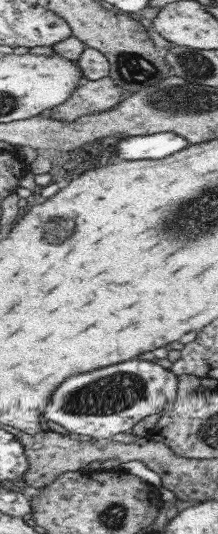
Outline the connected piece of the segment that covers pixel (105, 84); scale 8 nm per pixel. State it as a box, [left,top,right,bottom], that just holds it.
[52,75,124,123]

